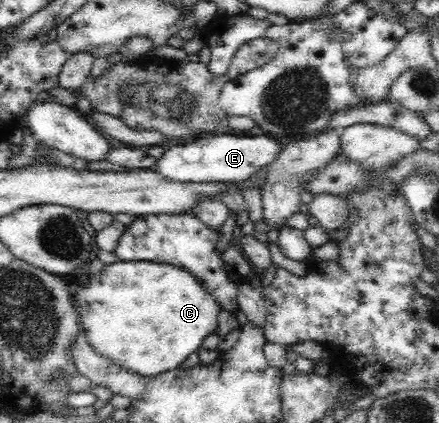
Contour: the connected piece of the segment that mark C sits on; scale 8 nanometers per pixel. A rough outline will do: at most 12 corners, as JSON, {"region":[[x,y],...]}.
{"region":[[118,261],[72,296],[82,334],[139,376],[216,333],[216,298],[170,264]]}

